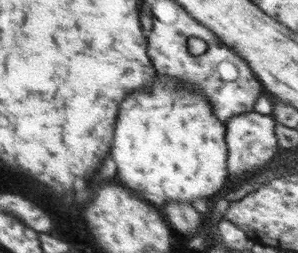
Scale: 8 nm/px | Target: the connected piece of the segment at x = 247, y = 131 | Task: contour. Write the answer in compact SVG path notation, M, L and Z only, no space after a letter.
M252 112L233 116L226 123L226 144L228 147L227 171L231 181L241 179L244 173L258 172L267 167L275 157L278 139L275 131L275 118L270 115Z

